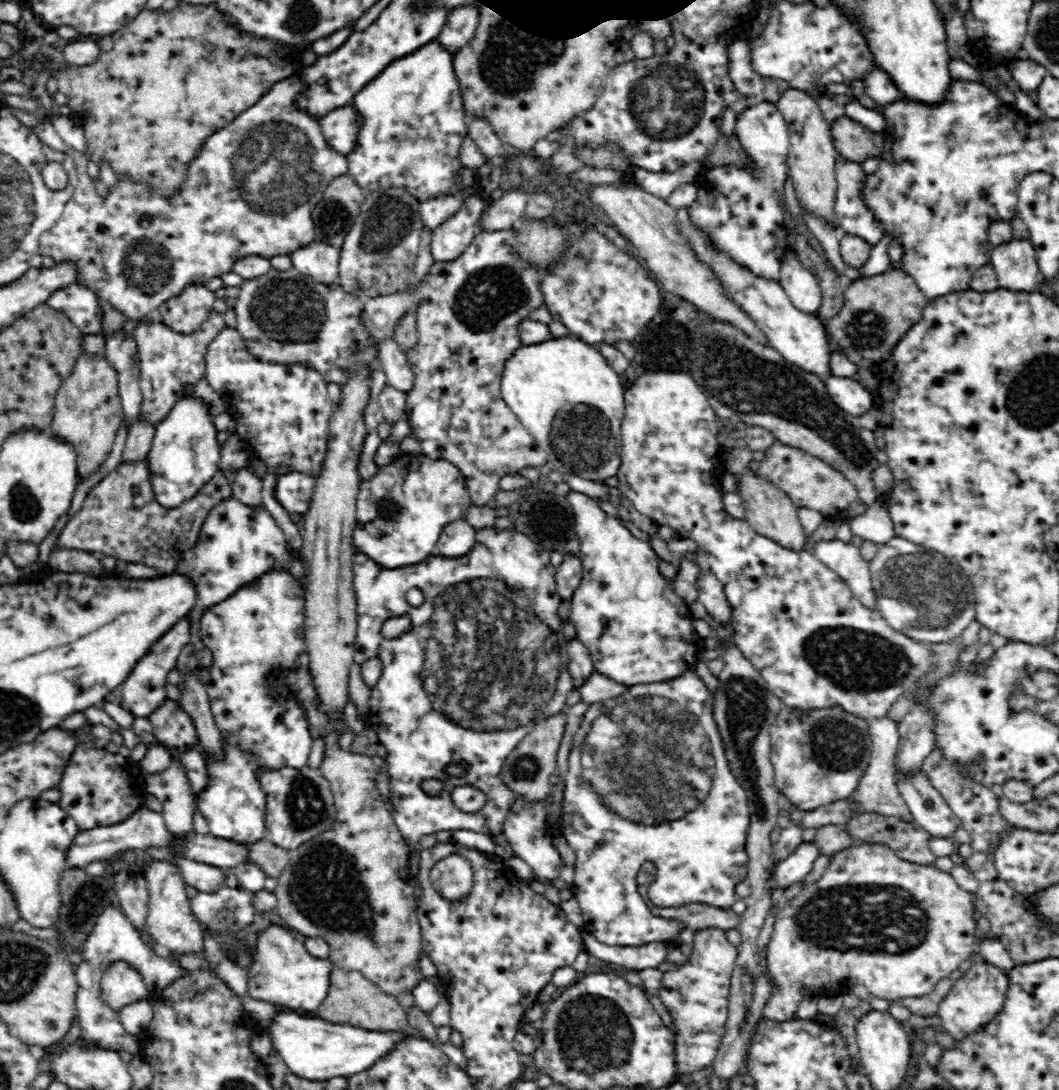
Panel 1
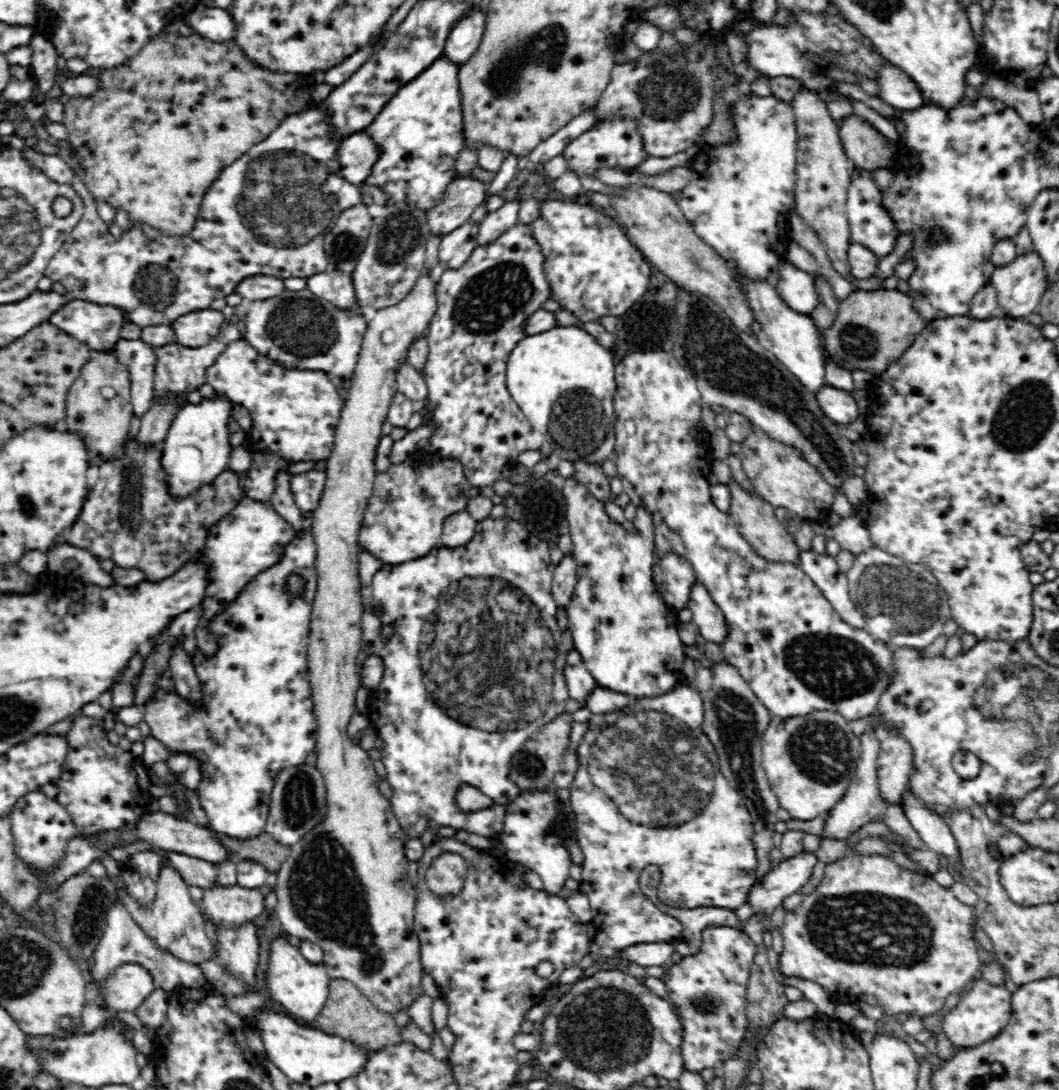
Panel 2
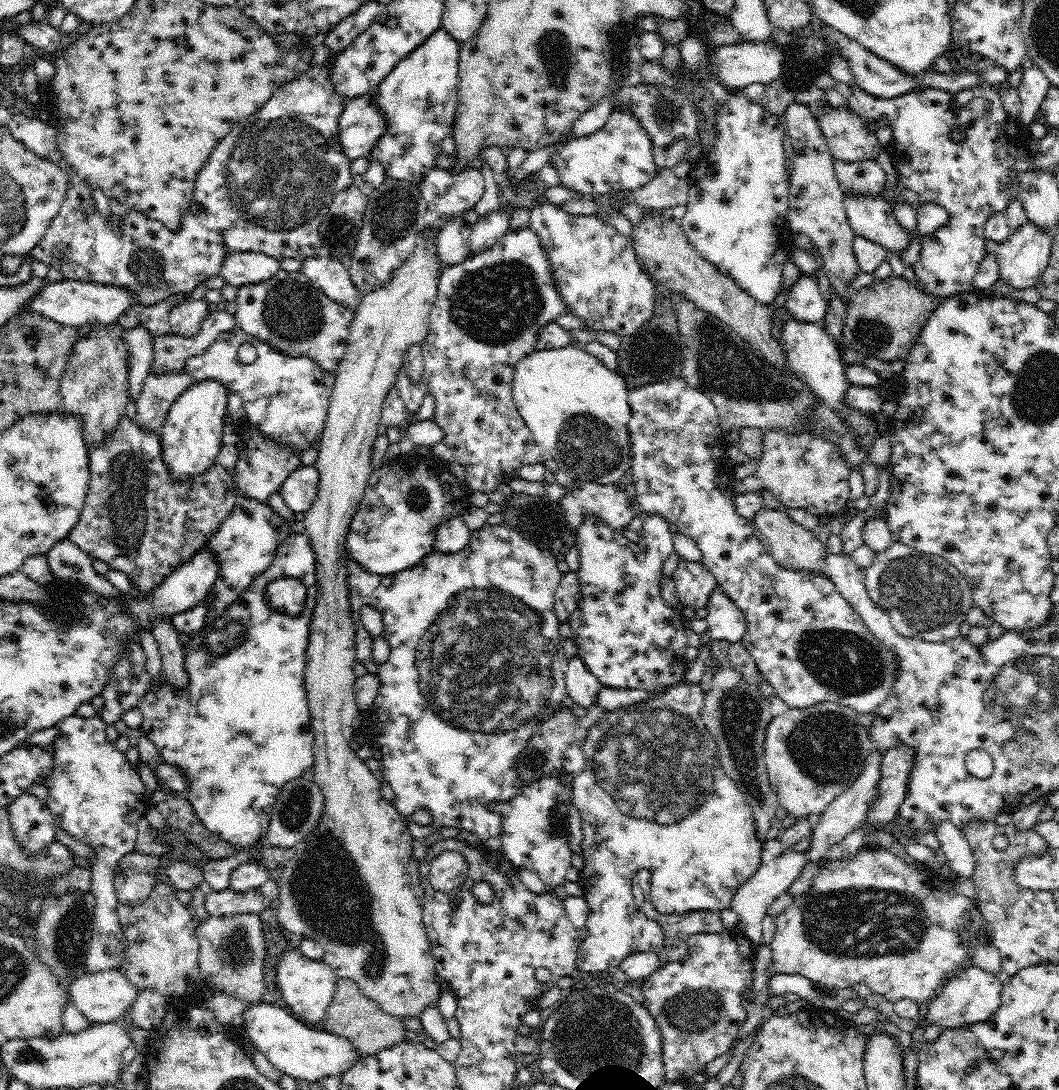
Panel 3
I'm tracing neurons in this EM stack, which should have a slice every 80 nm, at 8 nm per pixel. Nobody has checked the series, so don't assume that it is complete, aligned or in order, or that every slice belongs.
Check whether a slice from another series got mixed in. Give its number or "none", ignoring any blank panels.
none

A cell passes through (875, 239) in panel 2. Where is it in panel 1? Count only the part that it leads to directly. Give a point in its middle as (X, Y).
(852, 217)

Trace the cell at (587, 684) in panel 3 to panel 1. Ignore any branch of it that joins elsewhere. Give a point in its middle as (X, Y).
(580, 665)

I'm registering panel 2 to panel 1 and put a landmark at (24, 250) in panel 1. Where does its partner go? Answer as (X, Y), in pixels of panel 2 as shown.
(33, 271)

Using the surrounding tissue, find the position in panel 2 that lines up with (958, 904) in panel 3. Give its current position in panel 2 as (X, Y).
(960, 917)

